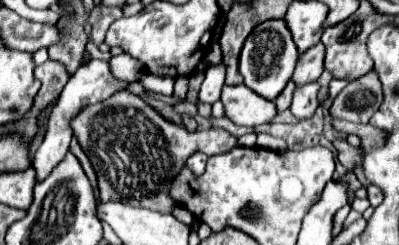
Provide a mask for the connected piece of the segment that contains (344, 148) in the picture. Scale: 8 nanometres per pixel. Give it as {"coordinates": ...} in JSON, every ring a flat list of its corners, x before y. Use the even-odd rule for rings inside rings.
{"coordinates":[[340,138,334,140,332,144,334,144,334,148,338,150,338,160,340,160,340,164,342,164,344,168,352,170,354,164,362,162,362,150,360,150,360,148,352,148,346,140,340,140]]}

